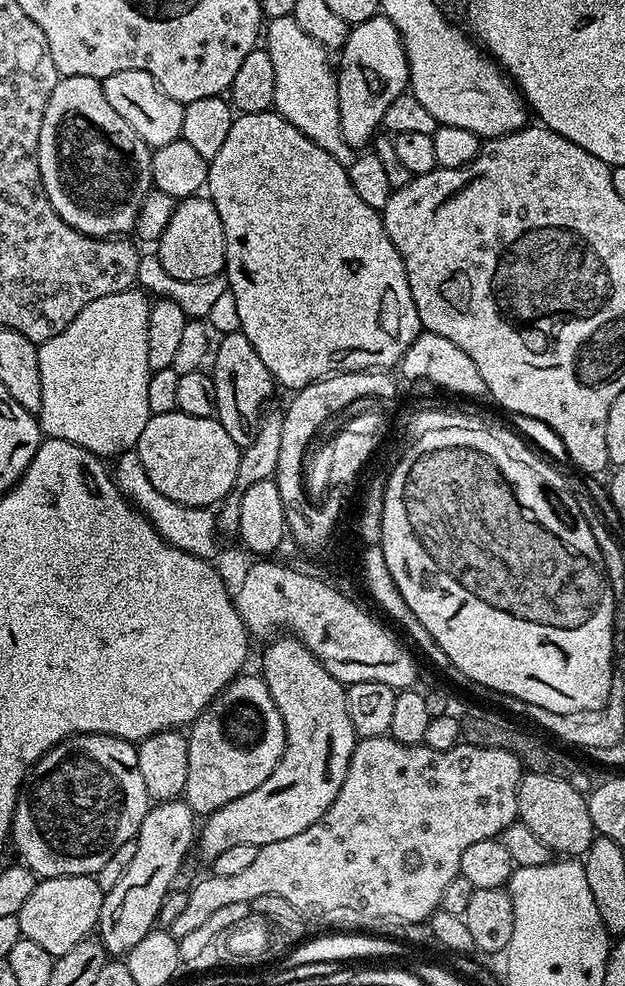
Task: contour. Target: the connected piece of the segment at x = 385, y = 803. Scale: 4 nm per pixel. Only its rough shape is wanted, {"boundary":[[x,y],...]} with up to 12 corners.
{"boundary":[[357,739],[314,826],[187,889],[422,923],[518,819],[520,759]]}

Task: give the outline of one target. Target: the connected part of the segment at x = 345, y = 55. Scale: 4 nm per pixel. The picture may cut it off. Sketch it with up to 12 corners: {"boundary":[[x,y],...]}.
{"boundary":[[382,14],[349,31],[336,85],[342,138],[360,150],[409,87]]}

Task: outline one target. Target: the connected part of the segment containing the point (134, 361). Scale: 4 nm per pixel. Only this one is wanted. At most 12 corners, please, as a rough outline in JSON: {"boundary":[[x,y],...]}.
{"boundary":[[150,300],[90,302],[39,345],[45,437],[101,458],[150,415]]}

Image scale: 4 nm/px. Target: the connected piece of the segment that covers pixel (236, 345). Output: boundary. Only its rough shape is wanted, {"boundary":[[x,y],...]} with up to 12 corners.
{"boundary":[[244,332],[210,356],[215,419],[243,450],[274,381]]}

